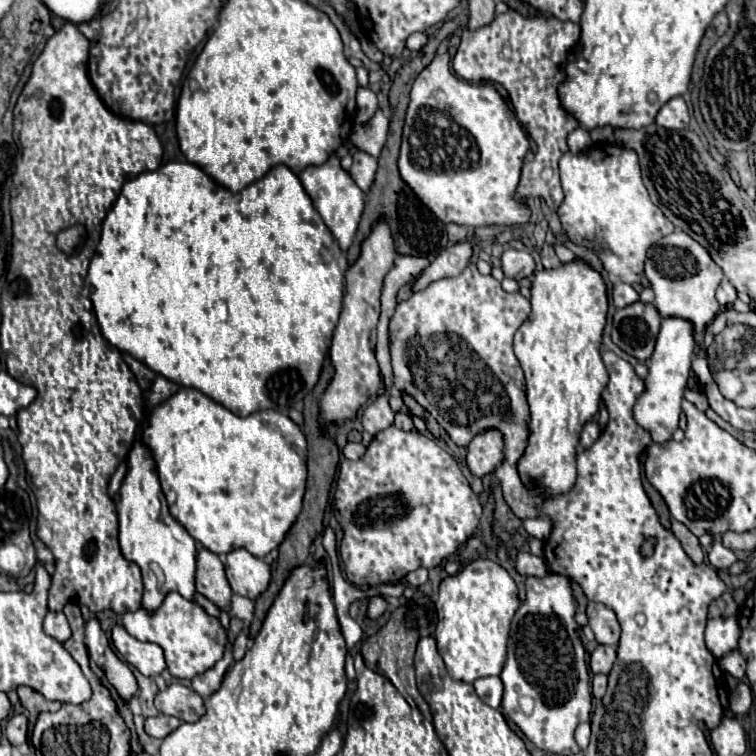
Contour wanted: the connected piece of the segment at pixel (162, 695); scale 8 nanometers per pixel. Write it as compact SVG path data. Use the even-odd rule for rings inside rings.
M170 684L166 690L158 692L154 704L158 712L176 716L184 722L196 722L204 714L204 700L192 688L182 684Z

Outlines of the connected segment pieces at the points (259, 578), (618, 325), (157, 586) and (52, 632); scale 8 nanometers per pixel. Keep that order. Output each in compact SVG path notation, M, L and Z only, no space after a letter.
M238 548L226 556L226 578L234 594L254 600L268 588L270 566L248 550Z
M650 288L640 292L640 300L642 302L634 302L632 306L626 306L614 314L612 342L636 360L646 362L652 356L656 344L660 314L654 306L650 306L654 304Z
M148 418L136 428L134 446L128 452L128 472L120 486L118 520L120 520L120 548L122 554L136 562L144 578L144 598L142 606L156 610L164 596L172 590L180 592L184 598L194 598L194 570L196 570L196 540L176 522L168 510L164 492L160 490L160 480L156 472L156 460L152 450L144 444L142 432L148 428Z
M48 612L44 618L44 632L58 642L66 642L70 638L70 626L62 612Z

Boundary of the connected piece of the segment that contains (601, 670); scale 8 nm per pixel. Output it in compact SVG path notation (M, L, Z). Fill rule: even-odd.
M598 644L596 650L590 654L590 670L594 674L610 674L612 664L616 662L616 648Z

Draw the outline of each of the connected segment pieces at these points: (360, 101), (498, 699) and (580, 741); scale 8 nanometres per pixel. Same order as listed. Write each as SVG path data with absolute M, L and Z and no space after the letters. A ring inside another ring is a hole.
M360 86L356 92L355 122L368 122L368 118L372 118L372 114L376 112L376 108L378 108L376 94L370 88L362 88Z
M488 676L488 678L478 678L474 682L476 694L492 708L500 708L502 704L502 694L504 694L504 684L500 676Z
M582 722L576 728L576 742L582 750L588 748L588 740L590 740L590 722Z

